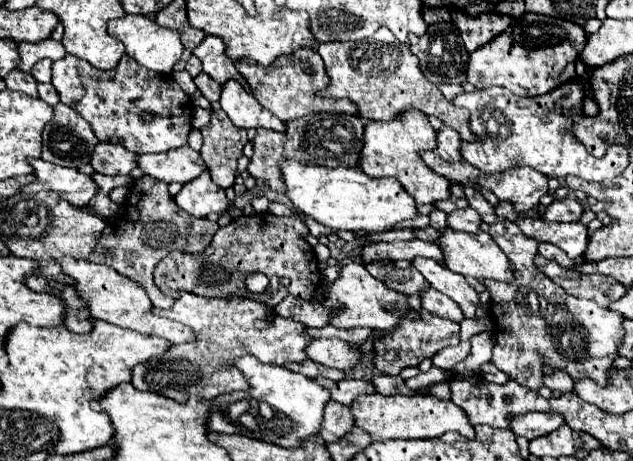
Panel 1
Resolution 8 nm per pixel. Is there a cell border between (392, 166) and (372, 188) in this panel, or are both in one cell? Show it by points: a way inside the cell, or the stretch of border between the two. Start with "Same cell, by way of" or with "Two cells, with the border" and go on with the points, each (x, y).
Two cells, with the border (360, 167), (367, 175), (374, 178), (394, 177), (405, 188), (405, 191), (408, 191), (409, 195), (416, 199), (418, 204)

